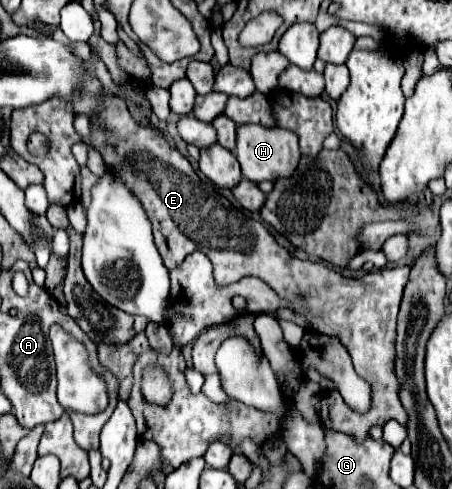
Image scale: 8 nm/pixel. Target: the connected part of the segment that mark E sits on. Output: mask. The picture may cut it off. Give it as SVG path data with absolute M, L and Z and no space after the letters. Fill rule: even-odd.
M105 95L99 111L91 115L89 145L101 153L105 165L109 165L137 195L153 225L157 245L163 247L163 241L167 245L171 265L181 263L181 259L193 251L203 251L213 263L213 277L219 287L231 285L243 277L259 277L289 301L301 295L303 305L297 305L295 311L305 315L311 321L311 327L319 333L341 337L341 343L351 353L355 371L371 385L371 407L369 411L359 413L353 411L337 391L323 395L321 423L327 429L351 435L361 443L369 437L369 429L375 425L383 427L389 419L403 425L407 423L407 413L399 401L399 381L393 373L393 341L397 311L411 263L351 279L341 277L337 271L321 263L291 257L259 221L245 217L213 187L199 187L199 177L191 163L175 169L173 153L179 151L175 147L171 149L167 139L151 125L137 123L129 113L127 103L119 97ZM109 137L115 137L117 141L109 143Z

